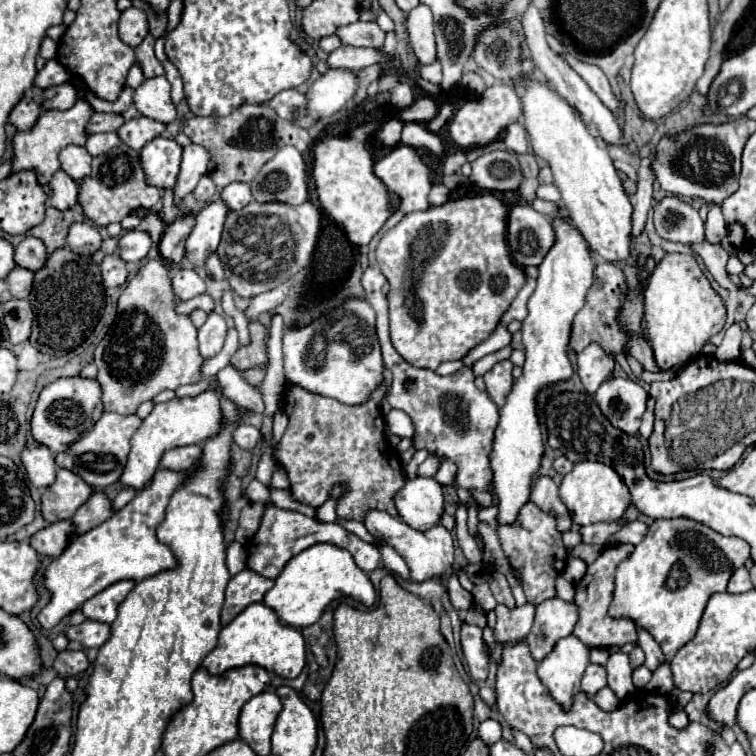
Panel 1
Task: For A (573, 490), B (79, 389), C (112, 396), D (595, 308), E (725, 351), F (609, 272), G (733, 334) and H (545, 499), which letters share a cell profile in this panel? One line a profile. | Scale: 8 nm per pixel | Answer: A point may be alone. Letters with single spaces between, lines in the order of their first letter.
A
B
C
D F
E G
H

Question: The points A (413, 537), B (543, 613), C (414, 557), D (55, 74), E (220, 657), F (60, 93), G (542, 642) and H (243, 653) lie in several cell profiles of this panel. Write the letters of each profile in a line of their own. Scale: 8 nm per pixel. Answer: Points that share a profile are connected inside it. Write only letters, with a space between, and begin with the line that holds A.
A C
B G
D
E H
F

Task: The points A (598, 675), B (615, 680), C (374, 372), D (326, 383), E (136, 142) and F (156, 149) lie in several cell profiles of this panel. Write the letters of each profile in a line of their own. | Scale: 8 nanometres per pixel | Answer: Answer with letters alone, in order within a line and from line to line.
A
B
C D
E
F

